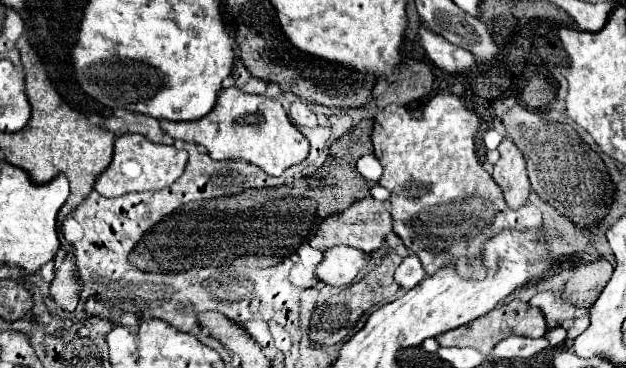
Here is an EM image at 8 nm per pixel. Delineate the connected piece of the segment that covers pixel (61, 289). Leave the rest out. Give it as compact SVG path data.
M61 235L61 247L53 259L55 263L55 279L49 287L49 295L63 311L75 311L79 301L79 281L75 279L75 261L73 249Z

